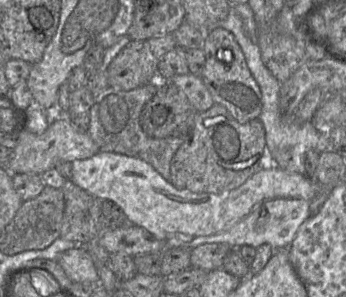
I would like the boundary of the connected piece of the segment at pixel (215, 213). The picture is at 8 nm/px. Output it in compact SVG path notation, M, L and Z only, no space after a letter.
M98 152L97 154L88 159L73 161L71 181L98 200L107 200L114 202L117 206L119 206L122 209L122 211L125 213L129 222L132 225L145 229L146 231L154 235L156 238L163 240L168 247L183 248L188 250L191 250L199 245L206 243L222 243L229 246L230 248L239 248L244 245L249 245L254 248L257 248L263 244L270 245L273 250L288 248L291 242L293 241L301 224L310 217L310 202L319 192L319 185L313 179L307 177L306 175L290 173L275 165L266 164L264 167L262 167L260 170L254 173L241 186L239 186L236 189L216 194L194 193L189 190L177 189L170 181L165 180L147 162L138 158L129 157L126 155L117 154L113 152Z

